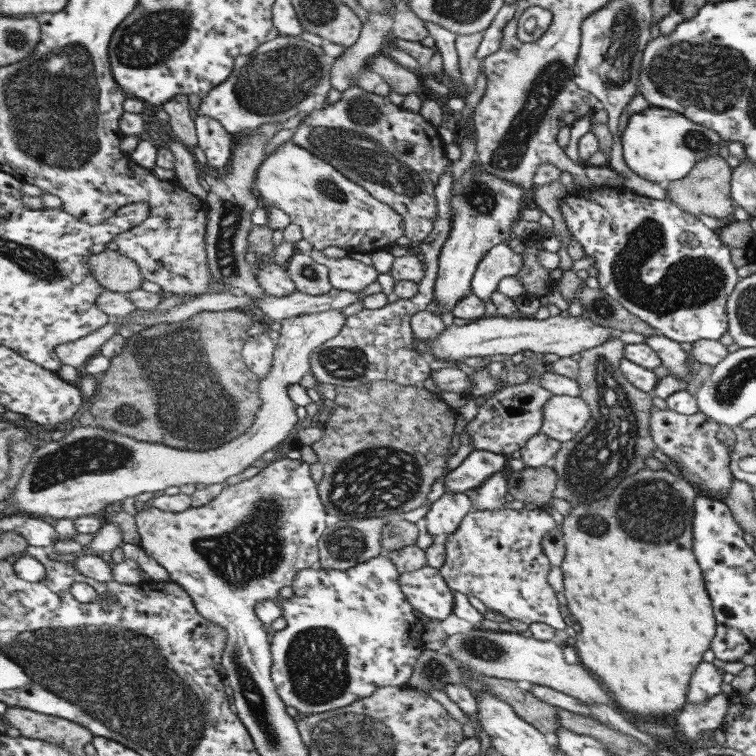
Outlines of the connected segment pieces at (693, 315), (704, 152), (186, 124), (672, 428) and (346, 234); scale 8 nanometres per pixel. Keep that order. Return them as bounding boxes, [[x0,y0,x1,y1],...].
[[560,187,739,343],[622,107,720,186],[163,95,198,149],[649,406,732,500],[256,139,405,253]]

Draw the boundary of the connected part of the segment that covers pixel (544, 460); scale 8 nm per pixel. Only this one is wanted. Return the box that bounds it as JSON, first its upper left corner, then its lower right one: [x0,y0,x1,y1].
[520,431,561,467]

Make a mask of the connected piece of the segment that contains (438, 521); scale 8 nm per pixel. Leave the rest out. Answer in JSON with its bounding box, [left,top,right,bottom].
[426,492,475,541]

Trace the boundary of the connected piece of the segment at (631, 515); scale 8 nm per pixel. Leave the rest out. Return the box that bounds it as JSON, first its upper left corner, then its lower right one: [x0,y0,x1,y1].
[560,467,715,720]

